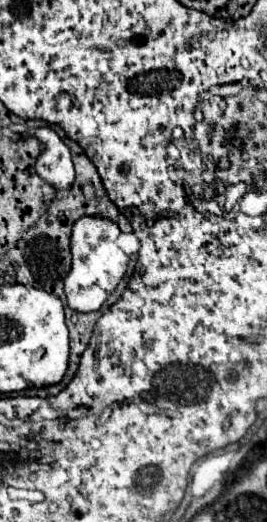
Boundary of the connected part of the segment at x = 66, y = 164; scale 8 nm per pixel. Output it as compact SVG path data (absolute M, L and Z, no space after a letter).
M37 128L35 138L45 144L45 150L37 158L37 172L57 190L69 188L75 180L71 150L51 128Z

